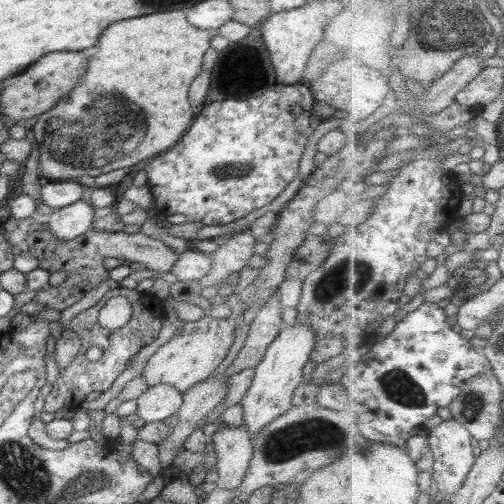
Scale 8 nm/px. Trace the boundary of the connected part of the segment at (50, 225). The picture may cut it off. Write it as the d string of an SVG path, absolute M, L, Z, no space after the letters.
M78 200L69 206L53 212L47 223L47 230L55 238L70 241L85 234L93 228L94 206L85 201Z

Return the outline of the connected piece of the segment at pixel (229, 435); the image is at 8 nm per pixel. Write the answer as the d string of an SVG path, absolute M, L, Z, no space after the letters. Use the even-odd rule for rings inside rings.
M233 425L214 433L212 451L217 454L217 487L234 490L242 484L253 455L251 435Z

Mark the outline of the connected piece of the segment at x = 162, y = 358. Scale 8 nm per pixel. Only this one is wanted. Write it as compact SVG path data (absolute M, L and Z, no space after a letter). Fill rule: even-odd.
M206 315L197 322L186 322L174 337L154 353L143 368L141 376L149 386L169 384L182 391L204 382L220 366L235 340L236 324L232 318L220 319Z

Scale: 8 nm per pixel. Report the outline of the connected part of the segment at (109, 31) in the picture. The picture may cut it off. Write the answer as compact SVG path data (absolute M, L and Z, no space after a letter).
M180 10L145 14L140 18L108 25L98 39L98 52L88 59L84 77L80 77L68 97L52 106L48 114L40 114L40 122L35 123L36 150L40 151L43 181L79 180L84 175L95 177L108 174L170 150L182 138L194 118L188 88L202 72L202 58L210 48L210 40L218 34L216 29L194 28Z

